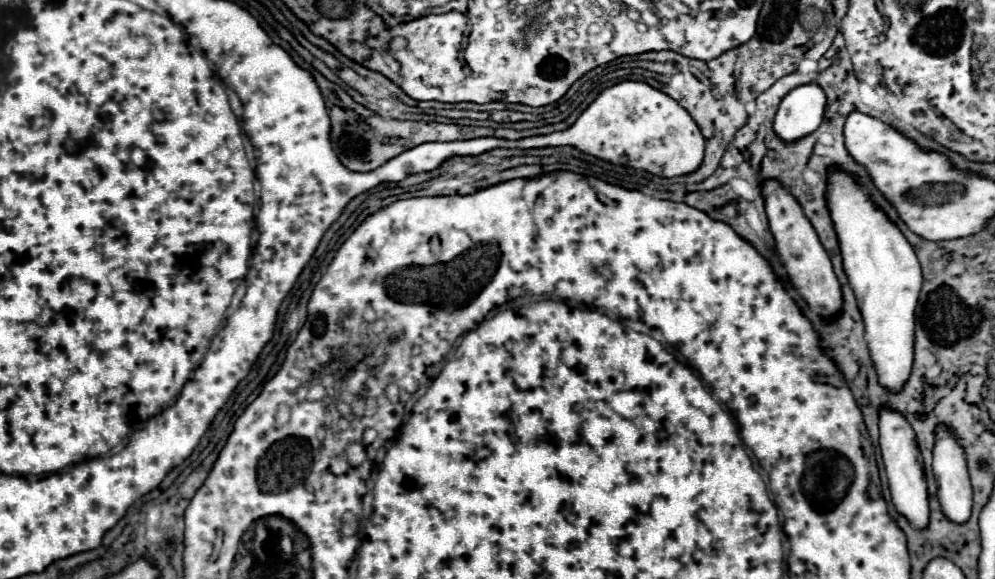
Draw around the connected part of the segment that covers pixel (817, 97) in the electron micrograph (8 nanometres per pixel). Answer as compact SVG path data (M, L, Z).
M798 86L782 100L774 116L774 132L784 142L796 142L812 134L822 124L824 108L826 96L820 86Z

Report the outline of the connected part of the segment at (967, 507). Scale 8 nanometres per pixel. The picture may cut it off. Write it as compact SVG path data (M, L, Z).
M946 426L936 428L936 446L934 446L934 476L938 482L938 500L942 506L942 512L950 522L966 522L972 514L972 486L968 478L966 468L966 456L962 446L956 442L952 432Z

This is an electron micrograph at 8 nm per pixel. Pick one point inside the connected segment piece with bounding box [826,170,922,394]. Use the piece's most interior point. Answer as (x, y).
(881, 266)

